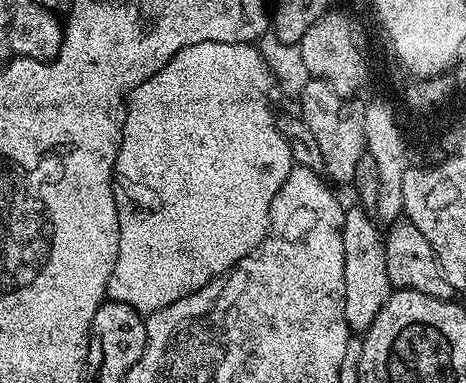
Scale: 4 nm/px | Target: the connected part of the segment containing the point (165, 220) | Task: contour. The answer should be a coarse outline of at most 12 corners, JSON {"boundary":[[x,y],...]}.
{"boundary":[[199,42],[129,93],[108,299],[229,271],[225,196],[285,156],[257,46]]}

